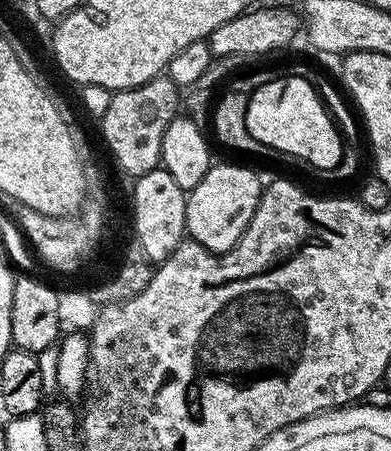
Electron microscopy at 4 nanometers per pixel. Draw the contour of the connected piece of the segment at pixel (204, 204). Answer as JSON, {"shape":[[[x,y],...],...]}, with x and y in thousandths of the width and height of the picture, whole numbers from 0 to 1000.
{"shape":[[[550,361],[522,386],[501,415],[483,419],[476,437],[476,512],[499,541],[522,545],[535,559],[581,561],[609,543],[609,530],[639,503],[639,488],[660,461],[660,441],[670,437],[675,399],[668,399],[639,373],[616,373],[609,364]]]}

